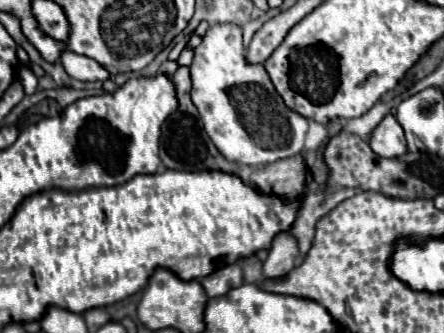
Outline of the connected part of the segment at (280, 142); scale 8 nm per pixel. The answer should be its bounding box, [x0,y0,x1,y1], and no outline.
[189,26,307,168]

